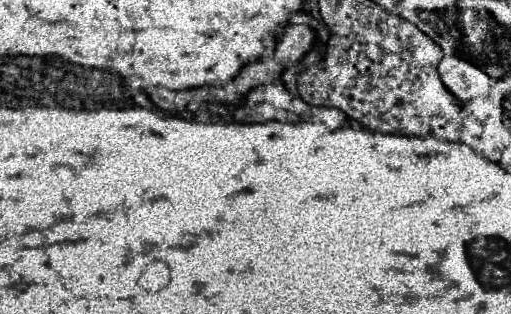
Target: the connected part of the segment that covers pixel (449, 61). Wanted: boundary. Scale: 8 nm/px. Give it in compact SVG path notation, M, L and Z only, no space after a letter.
M445 55L437 63L437 71L441 75L443 85L459 99L469 101L475 97L485 97L489 93L491 79L479 71L475 65L457 59L453 55Z

